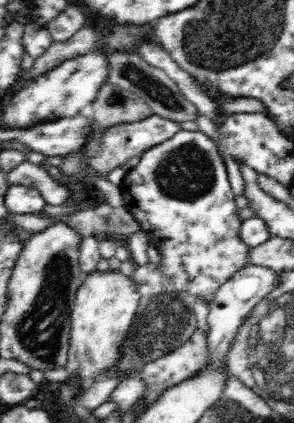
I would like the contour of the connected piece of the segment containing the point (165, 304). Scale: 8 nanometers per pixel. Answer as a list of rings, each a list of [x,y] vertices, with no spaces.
[[[148,261],[137,265],[132,277],[136,281],[137,291],[140,292],[140,306],[136,310],[135,322],[132,322],[133,326],[129,328],[127,338],[121,345],[120,359],[107,371],[107,374],[120,377],[120,380],[136,377],[146,364],[158,361],[162,356],[177,350],[198,329],[197,316],[190,310],[195,296],[177,290],[156,264]]]

